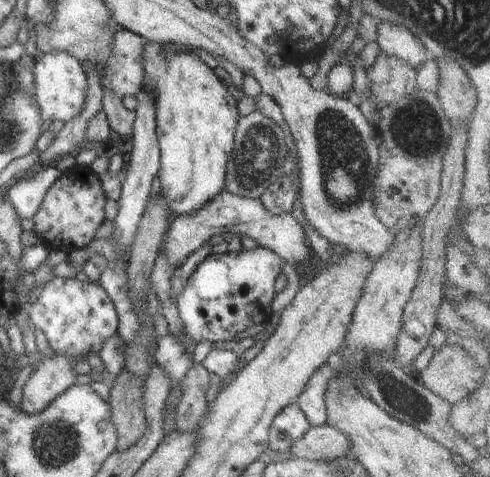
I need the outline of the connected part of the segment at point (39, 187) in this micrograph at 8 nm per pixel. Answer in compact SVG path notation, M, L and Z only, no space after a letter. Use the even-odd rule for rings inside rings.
M49 165L45 170L19 175L11 181L6 193L21 218L33 218L47 190L61 172L54 165Z

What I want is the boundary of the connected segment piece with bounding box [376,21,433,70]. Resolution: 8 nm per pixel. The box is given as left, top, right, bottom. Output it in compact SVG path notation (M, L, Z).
M382 21L377 24L378 46L390 56L397 56L411 64L415 70L433 56L425 49L424 43L404 25Z

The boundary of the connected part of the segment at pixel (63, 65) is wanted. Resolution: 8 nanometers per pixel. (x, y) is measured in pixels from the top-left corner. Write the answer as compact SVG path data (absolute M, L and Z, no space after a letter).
M61 50L42 53L40 60L35 63L33 78L36 86L37 107L40 109L42 122L45 120L62 120L62 122L66 122L81 111L80 106L85 103L84 99L87 93L87 78L81 62L75 56Z

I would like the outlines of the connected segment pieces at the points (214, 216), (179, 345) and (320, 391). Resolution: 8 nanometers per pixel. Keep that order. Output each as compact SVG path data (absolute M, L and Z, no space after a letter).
M222 191L211 198L199 210L178 215L172 228L165 234L165 242L162 253L168 258L168 262L174 268L182 265L188 256L205 242L216 241L223 232L234 232L248 235L258 242L260 246L274 251L291 269L305 266L312 256L306 231L300 222L296 221L293 213L275 215L269 211L260 199L242 198L229 192Z
M170 331L158 340L153 355L157 363L170 375L171 389L183 380L188 369L194 364L193 354L187 351L185 342Z
M326 362L317 368L300 393L297 404L305 412L312 427L324 425L327 422L325 394L327 385L334 376L336 372Z

